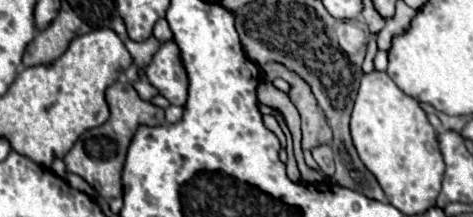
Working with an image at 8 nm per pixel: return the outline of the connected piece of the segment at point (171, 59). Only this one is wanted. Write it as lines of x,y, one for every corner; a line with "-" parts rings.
166,42
154,54
148,64
148,80
160,96
170,104
184,106
188,94
188,76
180,58
180,48
174,42

